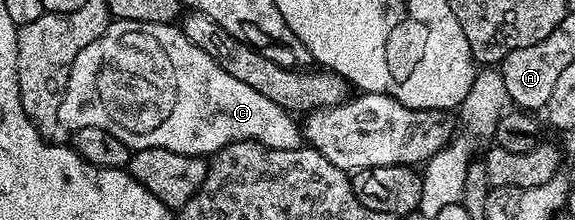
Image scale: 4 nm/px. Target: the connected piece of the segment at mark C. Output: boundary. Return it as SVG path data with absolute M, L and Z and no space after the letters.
M114 19L109 25L109 29L91 46L79 50L79 58L71 66L71 74L67 82L67 90L63 94L63 102L59 106L58 125L62 129L76 130L83 126L99 126L99 130L107 130L107 134L115 134L119 142L123 142L131 150L139 148L166 148L175 154L187 154L188 156L200 156L202 158L212 157L218 152L222 152L228 144L234 144L240 140L253 140L257 144L262 144L275 150L291 150L302 147L303 132L295 121L294 113L283 110L283 106L275 106L271 98L266 98L264 94L259 94L259 90L251 90L251 86L246 86L244 82L239 82L239 78L234 78L232 74L227 74L211 54L203 54L195 42L191 42L183 33L180 27L173 24L156 25L154 22L139 22Z

